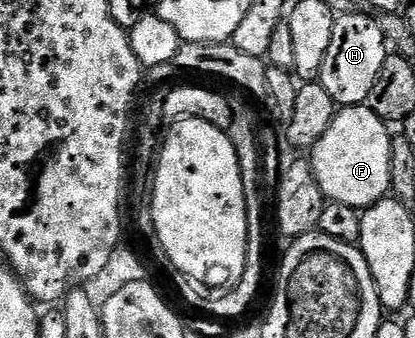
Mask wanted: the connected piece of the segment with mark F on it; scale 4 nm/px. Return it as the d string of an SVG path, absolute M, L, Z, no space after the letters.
M369 104L339 108L332 127L324 131L320 143L309 150L308 160L327 201L348 203L348 207L365 211L391 192L390 138L387 122L380 120Z

